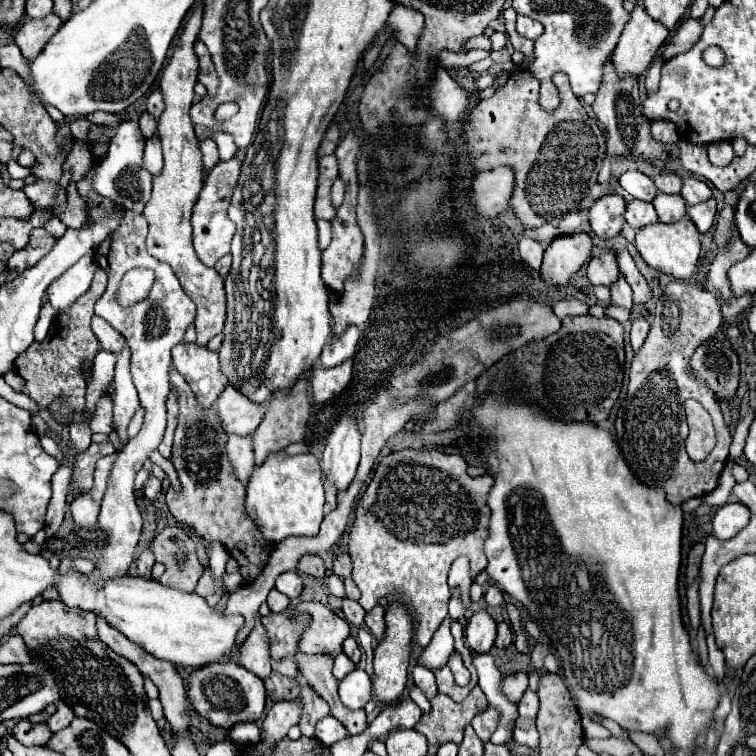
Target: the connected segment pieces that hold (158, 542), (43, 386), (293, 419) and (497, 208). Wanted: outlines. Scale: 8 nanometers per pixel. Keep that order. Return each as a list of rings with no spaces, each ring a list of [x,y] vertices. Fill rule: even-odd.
[[[181,526],[165,528],[151,540],[149,546],[155,554],[155,560],[165,564],[165,572],[159,582],[193,592],[203,574],[203,566],[197,560],[195,544],[187,530]]]
[[[99,268],[93,276],[89,292],[85,292],[85,296],[81,296],[81,300],[77,300],[77,304],[73,304],[73,308],[69,308],[69,312],[65,312],[65,316],[61,318],[63,328],[49,328],[49,336],[41,344],[33,342],[31,348],[25,350],[15,360],[15,370],[25,378],[23,392],[41,406],[49,406],[59,398],[63,398],[73,412],[85,412],[85,392],[87,392],[85,364],[93,362],[97,352],[101,352],[101,344],[91,328],[91,318],[93,318],[93,306],[103,296],[105,286],[107,286],[107,272]]]
[[[301,380],[293,392],[275,392],[273,400],[269,400],[265,418],[261,420],[259,428],[253,432],[253,452],[255,452],[255,464],[263,464],[269,454],[275,454],[283,448],[287,448],[293,442],[301,442],[305,436],[307,420],[309,420],[309,400],[307,400],[307,380]]]
[[[499,166],[489,172],[479,172],[473,182],[473,204],[481,216],[497,216],[509,210],[513,196],[515,172],[509,166]]]

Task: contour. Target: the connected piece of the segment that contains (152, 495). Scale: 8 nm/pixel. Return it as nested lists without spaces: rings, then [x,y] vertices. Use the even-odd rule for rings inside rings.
[[[149,476],[149,480],[145,482],[145,488],[143,488],[145,496],[147,496],[149,500],[157,500],[157,496],[161,494],[161,490],[163,490],[163,482],[157,480],[155,476]]]

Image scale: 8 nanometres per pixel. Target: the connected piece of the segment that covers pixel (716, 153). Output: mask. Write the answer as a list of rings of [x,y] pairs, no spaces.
[[[721,140],[721,142],[711,142],[707,144],[707,152],[709,152],[709,160],[715,166],[725,166],[729,164],[729,160],[735,156],[733,146],[729,140]]]

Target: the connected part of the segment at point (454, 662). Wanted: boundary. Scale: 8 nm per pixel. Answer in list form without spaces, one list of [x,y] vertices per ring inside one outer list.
[[[453,652],[453,654],[451,654],[451,658],[449,658],[449,668],[451,668],[451,672],[453,672],[453,676],[455,676],[455,682],[457,682],[459,686],[467,686],[467,684],[469,684],[471,674],[469,674],[469,670],[465,668],[459,652]]]

